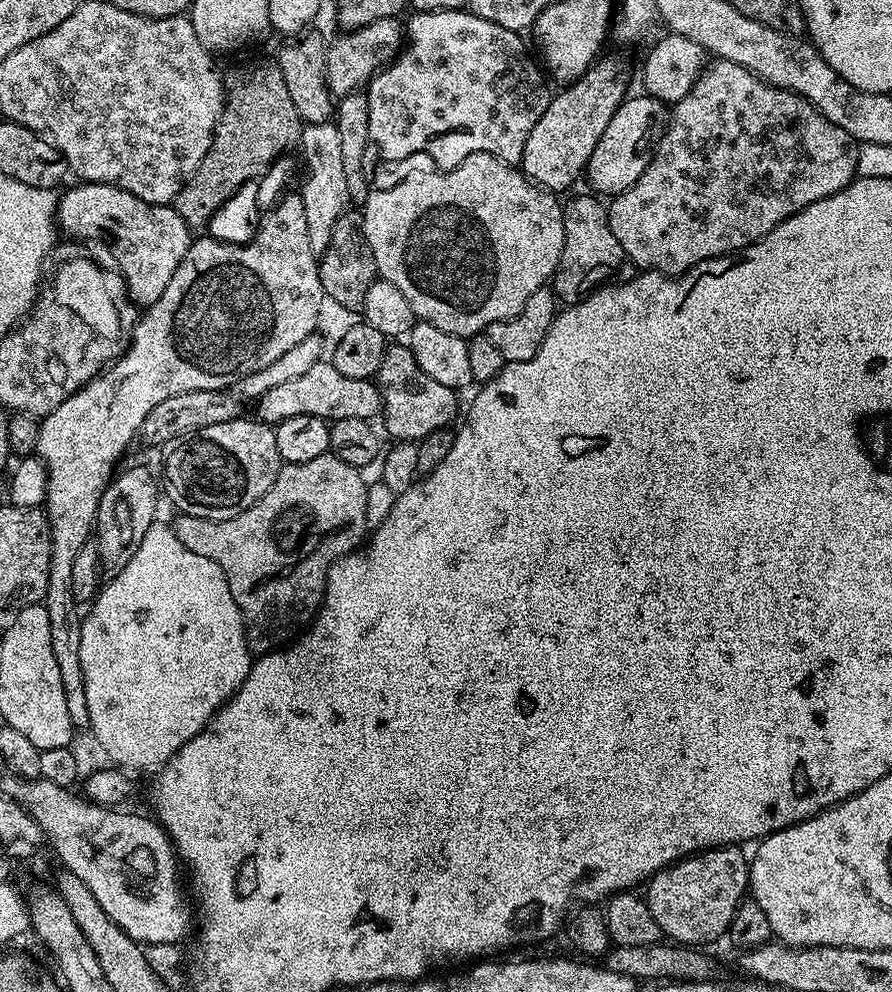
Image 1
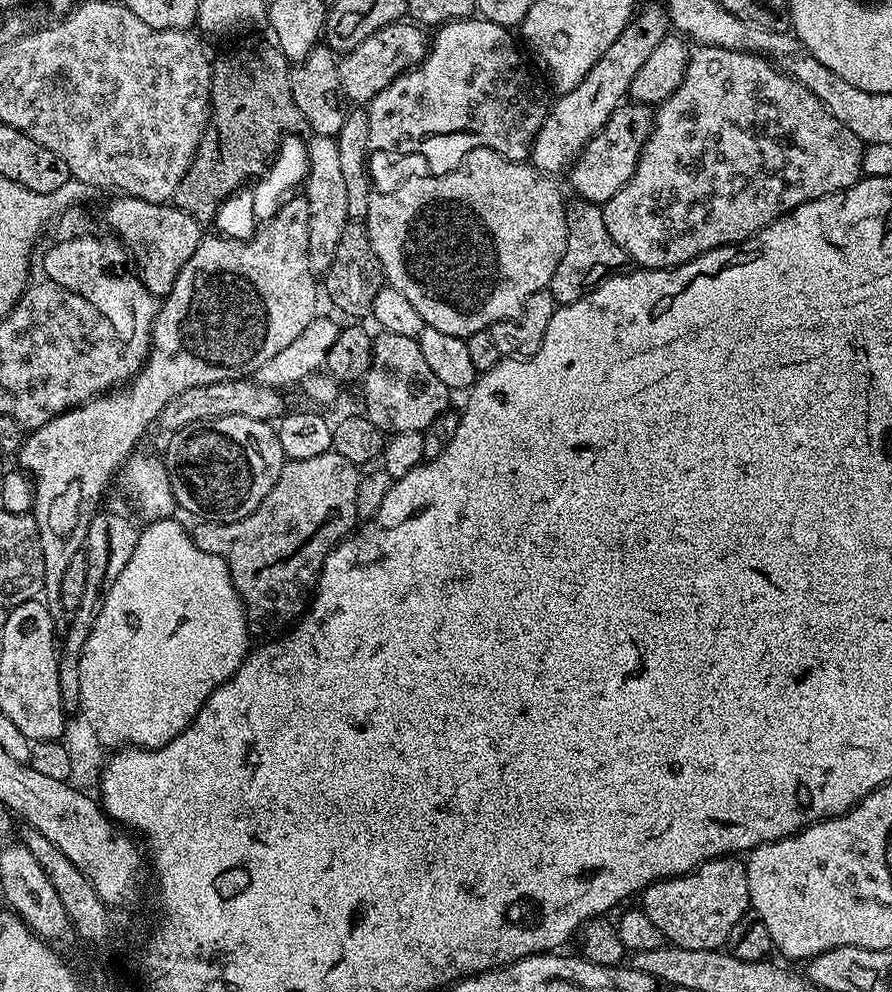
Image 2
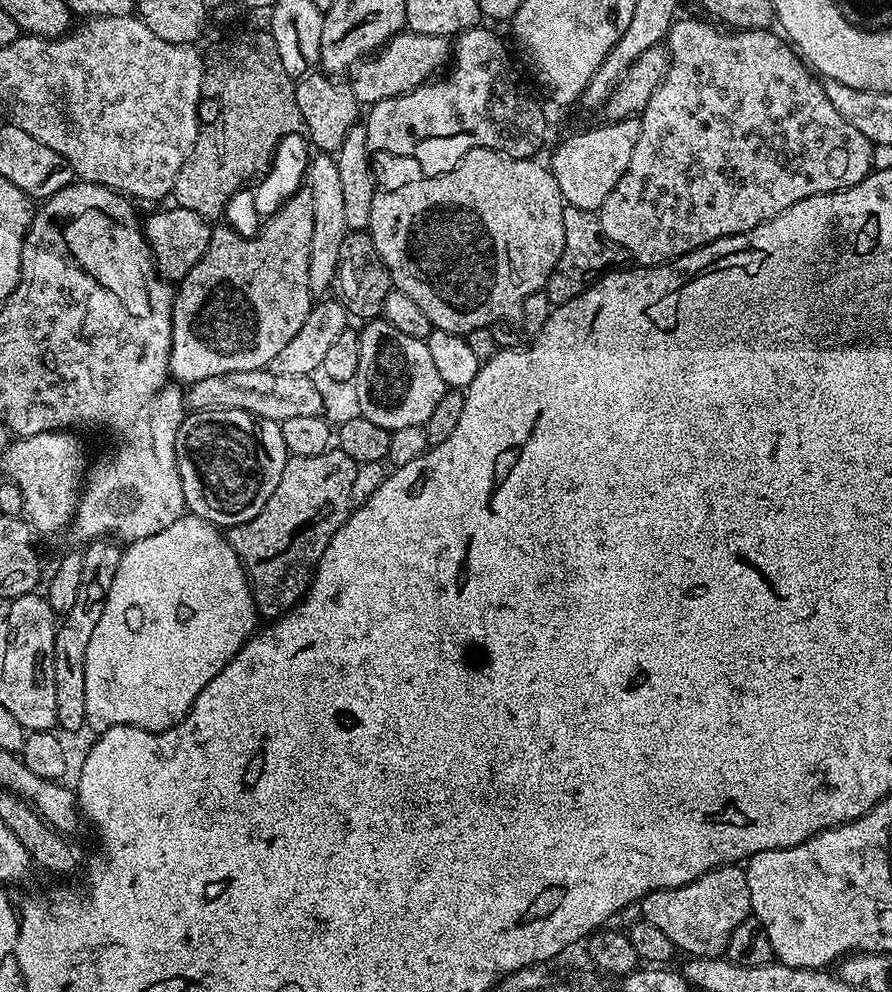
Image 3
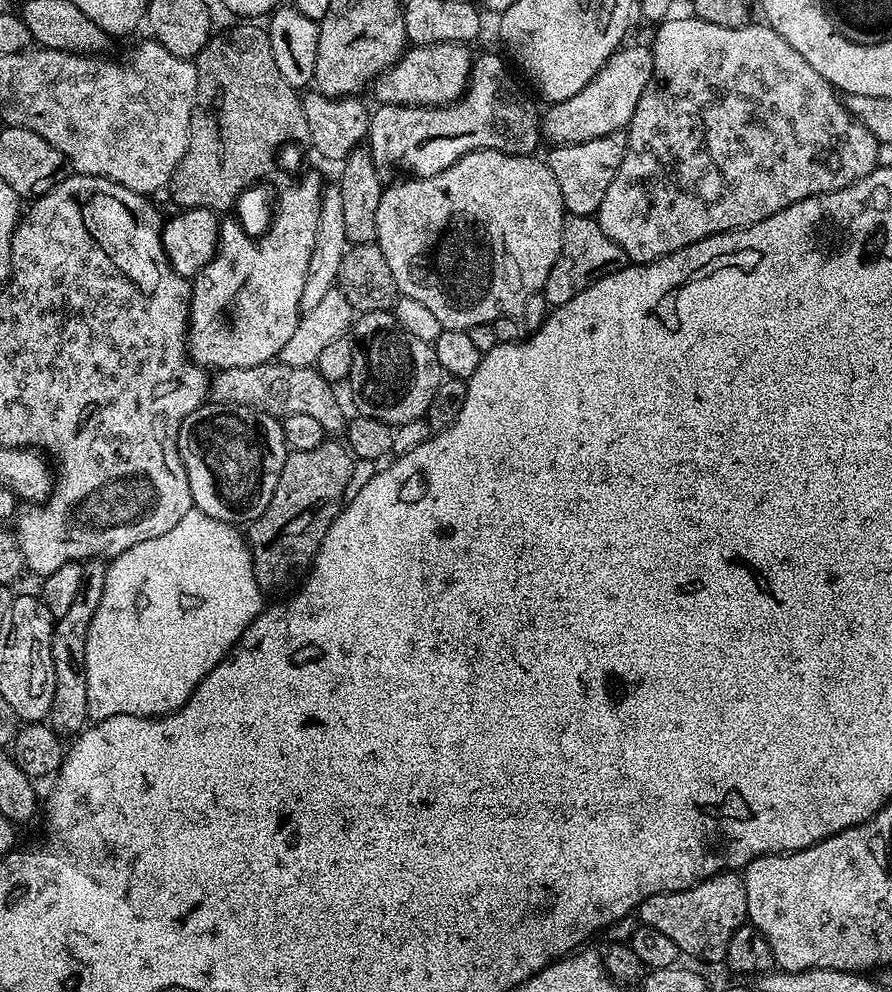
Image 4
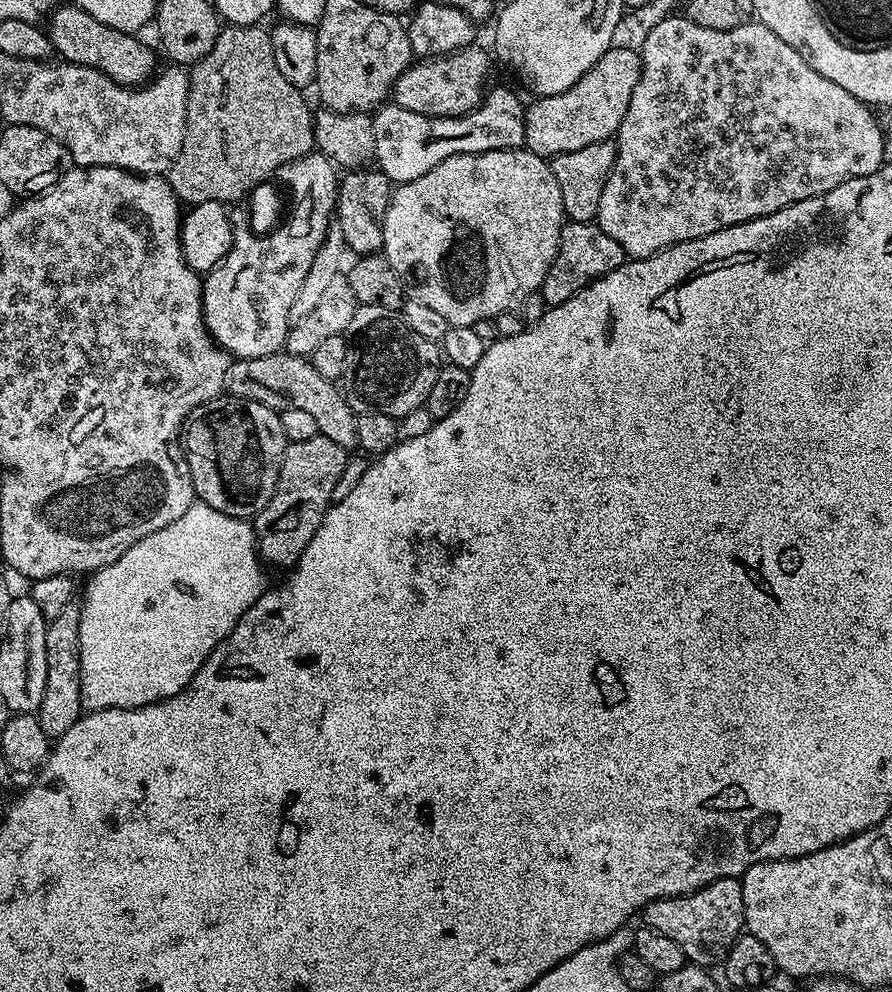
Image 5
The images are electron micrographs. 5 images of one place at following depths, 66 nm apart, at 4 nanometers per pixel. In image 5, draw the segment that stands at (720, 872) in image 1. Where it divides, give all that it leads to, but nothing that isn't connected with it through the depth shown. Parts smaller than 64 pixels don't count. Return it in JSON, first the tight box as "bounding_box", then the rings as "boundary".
{"bounding_box":[642,876,744,966],"boundary":[[[731,876],[716,880],[697,892],[687,892],[685,896],[663,896],[647,904],[642,909],[643,916],[647,927],[667,934],[682,949],[685,961],[705,966],[723,965],[730,946],[734,946],[744,928],[740,880]]]}

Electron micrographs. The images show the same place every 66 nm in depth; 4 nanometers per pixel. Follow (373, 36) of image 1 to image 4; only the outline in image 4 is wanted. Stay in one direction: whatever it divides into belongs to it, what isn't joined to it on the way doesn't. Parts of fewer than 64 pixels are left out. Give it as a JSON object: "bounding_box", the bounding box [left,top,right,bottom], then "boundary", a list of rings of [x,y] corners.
{"bounding_box":[370,42,474,108],"boundary":[[[450,42],[409,47],[399,60],[395,60],[378,79],[372,81],[370,92],[376,95],[375,103],[415,108],[439,108],[442,104],[453,104],[468,89],[474,59],[474,52],[470,49],[468,44]]]}

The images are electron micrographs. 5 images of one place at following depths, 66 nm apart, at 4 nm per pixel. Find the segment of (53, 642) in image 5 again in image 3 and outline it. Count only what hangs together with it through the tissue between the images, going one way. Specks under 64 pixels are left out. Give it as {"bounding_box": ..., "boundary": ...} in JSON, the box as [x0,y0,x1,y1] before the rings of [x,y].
{"bounding_box":[54,538,121,730],"boundary":[[[112,538],[87,541],[83,545],[82,574],[79,579],[78,598],[70,611],[62,616],[56,629],[54,642],[54,706],[56,707],[56,728],[76,730],[87,725],[86,718],[86,646],[90,646],[90,634],[102,618],[106,598],[110,594],[110,582],[118,574],[121,545]]]}

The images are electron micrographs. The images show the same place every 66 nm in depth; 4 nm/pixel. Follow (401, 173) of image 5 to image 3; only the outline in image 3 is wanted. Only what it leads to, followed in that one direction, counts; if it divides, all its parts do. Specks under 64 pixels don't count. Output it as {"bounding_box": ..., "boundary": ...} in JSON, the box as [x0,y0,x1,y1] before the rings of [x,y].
{"bounding_box":[366,27,548,176],"boundary":[[[484,27],[471,28],[469,32],[462,32],[455,37],[454,59],[447,69],[448,76],[441,75],[406,94],[386,98],[367,109],[366,138],[373,153],[389,152],[392,156],[405,156],[421,168],[424,176],[449,172],[458,166],[467,152],[475,148],[492,148],[495,152],[503,152],[519,160],[531,160],[537,155],[536,151],[543,146],[544,135],[548,132],[544,108],[539,98],[532,93],[531,86],[524,81],[523,74],[516,69],[507,46]]]}

